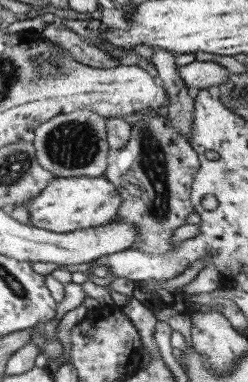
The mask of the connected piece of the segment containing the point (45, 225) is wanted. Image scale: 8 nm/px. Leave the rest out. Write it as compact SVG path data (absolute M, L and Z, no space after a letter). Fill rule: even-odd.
M101 177L55 178L29 205L30 225L60 233L100 227L115 219L122 198L115 185Z

